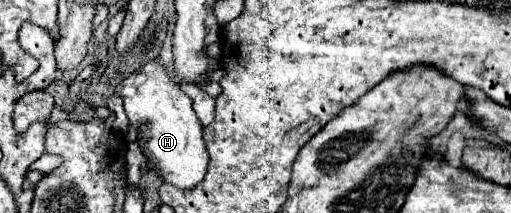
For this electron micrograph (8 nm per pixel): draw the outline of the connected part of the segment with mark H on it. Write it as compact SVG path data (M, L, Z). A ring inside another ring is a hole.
M154 59L136 73L128 75L118 87L116 95L124 99L124 109L130 123L138 131L138 143L144 157L152 163L164 183L178 189L196 187L208 167L208 151L202 141L202 125L192 109L192 99L166 73L166 67Z

